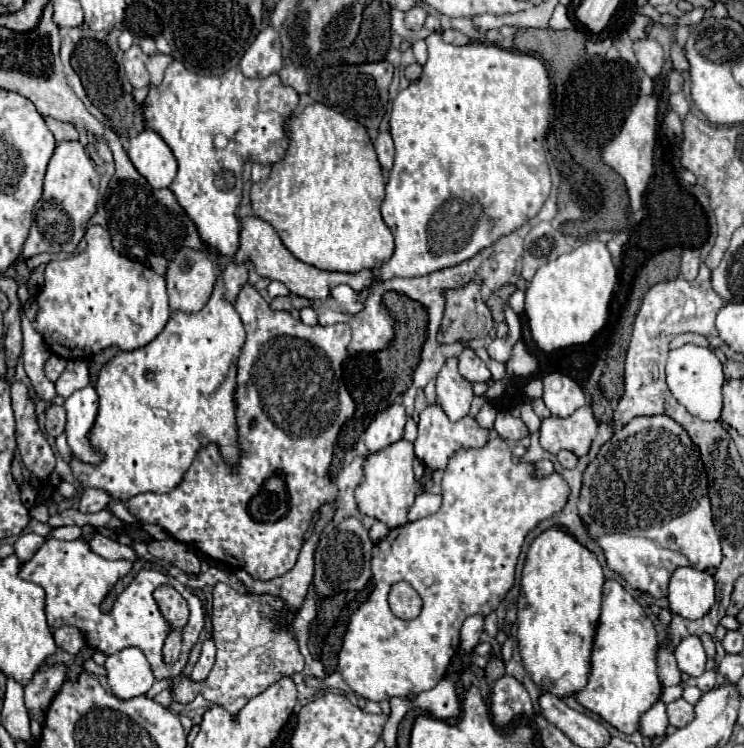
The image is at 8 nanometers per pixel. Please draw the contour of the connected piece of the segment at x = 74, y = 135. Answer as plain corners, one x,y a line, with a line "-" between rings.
46,117
46,125
54,133
56,141
76,141
78,139
78,129
72,123
64,123
64,121

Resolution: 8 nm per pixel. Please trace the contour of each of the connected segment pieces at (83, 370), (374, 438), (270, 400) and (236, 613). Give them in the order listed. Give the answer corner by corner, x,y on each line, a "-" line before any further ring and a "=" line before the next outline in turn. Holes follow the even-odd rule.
84,359
78,361
68,361
68,367
64,369
64,373
58,377
56,381
56,391
60,397
70,397
74,391
86,387
90,383
88,377
88,365
=
394,403
390,405
386,411
382,411
366,429
364,439
366,439
366,447
370,453
382,451
384,447
396,443
402,439
404,433
404,425
406,425
406,409
402,403
=
244,285
240,289
234,307
246,329
246,343
242,345
238,357
236,377
236,425
242,449
240,461
236,465
226,463
218,445
210,443
198,451
194,463
176,489
164,495
138,493
136,497
124,501
124,505
142,523
160,525
176,541
226,563
230,569
244,569
254,579
270,581
294,567
314,513
318,513
322,505
336,505
338,501
338,487
330,481
328,471
334,459
334,445
340,427
354,415
354,401
342,383
342,361
348,355
346,347
350,343
350,327
344,323
308,327
300,319
294,319
288,311
272,311
252,285
-
272,475
282,475
286,483
290,497
288,513
274,523
256,521
248,511
250,501
=
226,583
214,587
212,599
212,633
216,643
216,663
206,681
194,683
182,677
172,689
172,699
180,703
190,703
198,693
210,703
220,705
236,716
240,707
250,699
252,691
264,691
284,675
294,675
304,669
304,657
298,651
298,643
286,625
278,623
282,619
284,603
270,595
250,595
238,593

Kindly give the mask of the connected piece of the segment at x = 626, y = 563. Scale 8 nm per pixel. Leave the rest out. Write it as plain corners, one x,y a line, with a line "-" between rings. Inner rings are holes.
666,415
636,417
600,447
598,457
584,471
584,483
578,497
578,515
588,529
588,535
604,551
608,567
622,575
630,589
648,593
656,599
666,597
670,577
680,565
684,565
684,559
686,565
692,565
700,571
714,569
722,561
720,541
714,533
706,471
700,451
690,441
688,433
-
644,539
652,541
656,549
646,549

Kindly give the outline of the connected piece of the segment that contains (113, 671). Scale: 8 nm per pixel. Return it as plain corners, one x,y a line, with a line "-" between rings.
128,647
120,653
108,655
104,667
112,693
124,701
146,695
154,683
150,663
138,647

